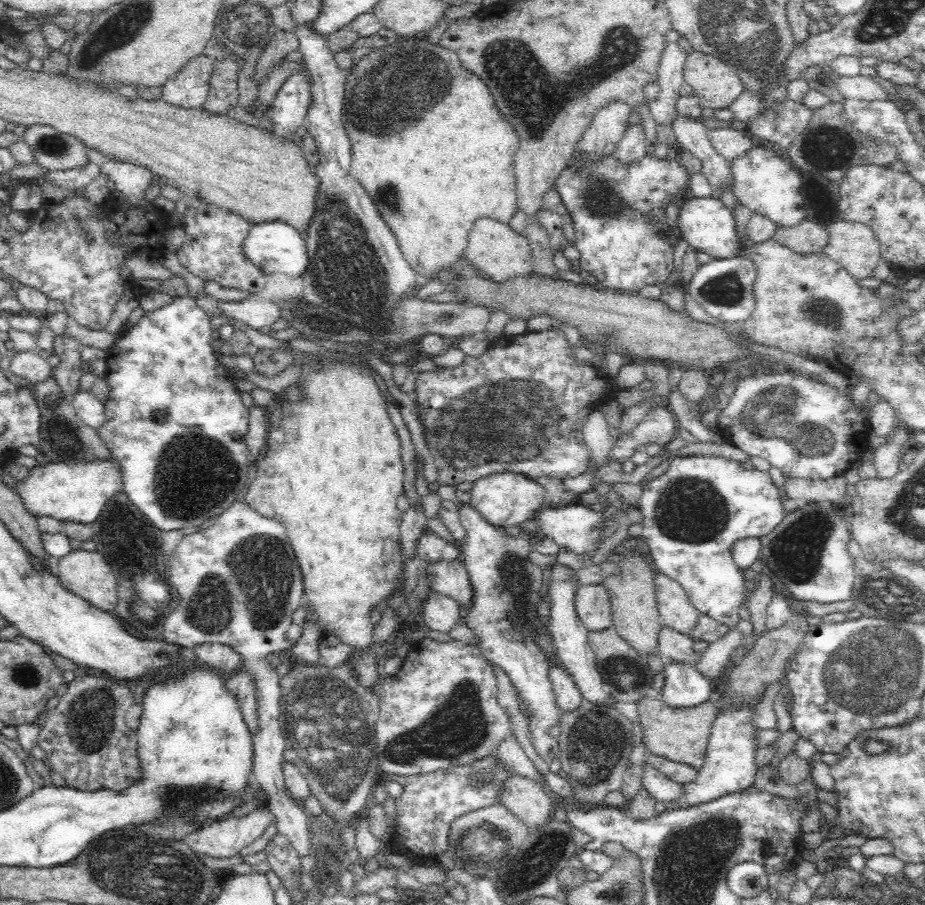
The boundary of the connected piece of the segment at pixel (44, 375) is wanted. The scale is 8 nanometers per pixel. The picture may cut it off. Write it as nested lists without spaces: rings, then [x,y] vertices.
[[[16,351],[11,359],[7,373],[21,376],[30,383],[48,379],[52,374],[53,367],[37,352]]]

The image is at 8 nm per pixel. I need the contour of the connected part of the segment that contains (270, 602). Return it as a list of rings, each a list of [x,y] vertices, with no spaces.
[[[244,500],[234,501],[216,517],[213,526],[199,529],[194,534],[184,535],[176,548],[167,557],[167,571],[170,586],[174,588],[180,604],[166,615],[162,639],[184,648],[194,648],[202,642],[220,642],[231,646],[243,658],[245,669],[256,681],[258,699],[258,731],[253,736],[252,773],[265,793],[266,805],[276,818],[276,828],[286,836],[301,857],[312,853],[317,845],[308,831],[309,813],[303,804],[296,803],[286,785],[282,766],[285,739],[280,725],[281,677],[276,673],[275,663],[266,659],[270,654],[289,652],[292,644],[286,639],[286,630],[292,623],[292,612],[301,605],[304,583],[298,561],[289,541],[285,526],[278,521],[258,514]]]

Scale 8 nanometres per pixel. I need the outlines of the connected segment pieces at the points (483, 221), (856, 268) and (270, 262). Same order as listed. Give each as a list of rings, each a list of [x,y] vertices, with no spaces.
[[[478,218],[476,226],[468,236],[467,244],[468,248],[462,258],[487,280],[502,284],[512,278],[524,278],[534,271],[535,265],[528,240],[518,229],[510,228],[509,224],[502,224],[490,218]]]
[[[844,220],[824,228],[829,242],[824,246],[823,254],[836,260],[853,279],[872,277],[882,259],[880,244],[872,229],[860,222]]]
[[[274,220],[268,222],[252,223],[250,231],[244,240],[245,256],[260,268],[266,275],[274,272],[284,272],[288,276],[300,276],[308,267],[309,258],[305,238],[294,226],[288,222]]]

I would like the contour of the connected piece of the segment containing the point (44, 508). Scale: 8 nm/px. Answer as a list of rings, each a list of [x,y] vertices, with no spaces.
[[[92,458],[86,462],[50,462],[37,464],[22,481],[16,481],[16,493],[26,508],[36,516],[92,524],[102,514],[111,498],[124,490],[124,474],[117,458]]]

